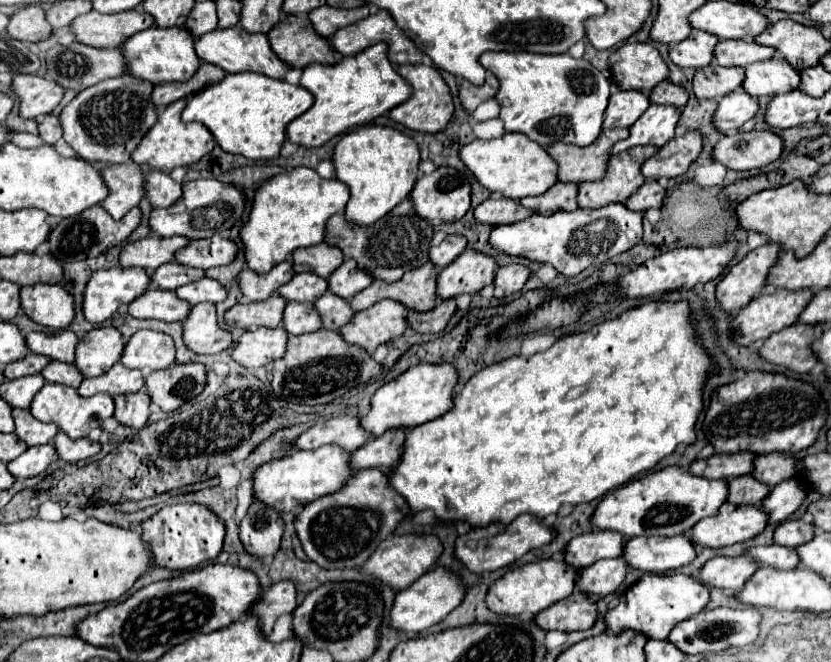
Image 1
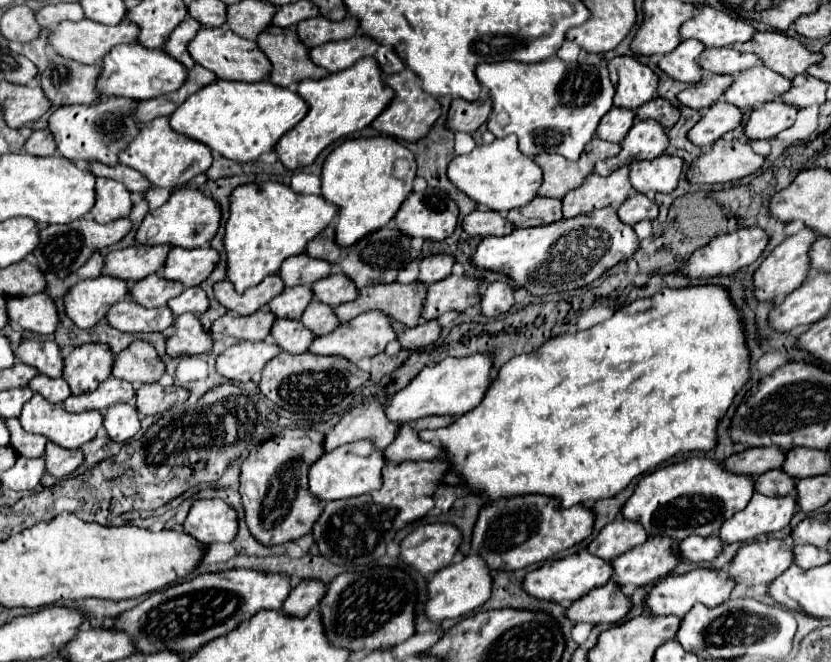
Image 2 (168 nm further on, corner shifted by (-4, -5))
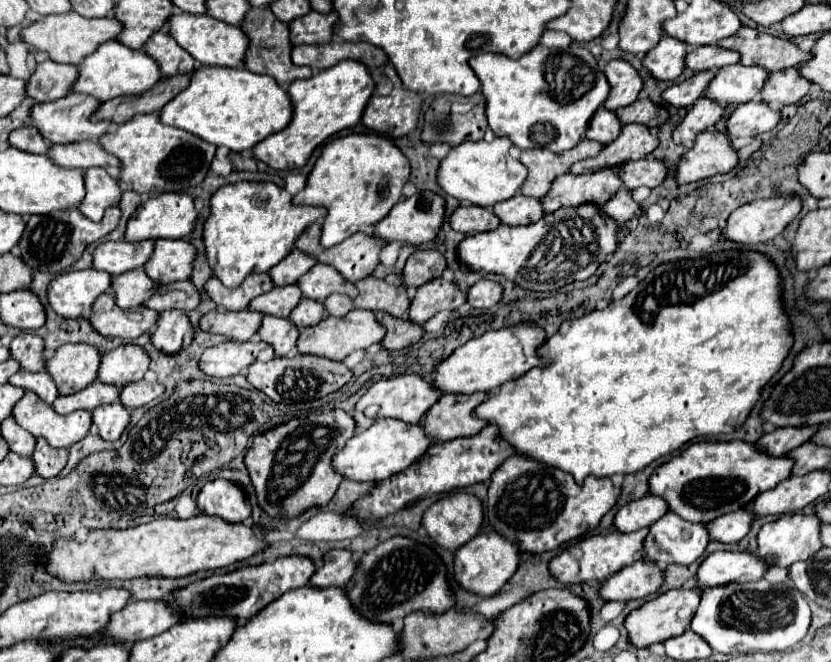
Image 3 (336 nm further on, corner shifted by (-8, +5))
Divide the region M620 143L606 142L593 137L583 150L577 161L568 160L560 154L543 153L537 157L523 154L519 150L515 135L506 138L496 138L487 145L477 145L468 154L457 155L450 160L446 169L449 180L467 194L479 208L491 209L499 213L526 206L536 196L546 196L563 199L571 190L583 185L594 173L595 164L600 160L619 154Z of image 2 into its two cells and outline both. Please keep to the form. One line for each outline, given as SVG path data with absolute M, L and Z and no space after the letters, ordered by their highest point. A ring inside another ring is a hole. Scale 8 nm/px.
M515 135L496 138L491 144L477 145L472 152L457 155L450 160L446 174L479 208L499 213L508 213L511 209L526 206L538 196L539 188L543 185L543 169L535 162L534 157L519 150Z
M595 135L577 161L554 153L534 157L535 162L543 169L543 185L539 188L538 195L563 199L569 191L583 185L594 173L598 161L619 154L621 147L620 143L606 142Z

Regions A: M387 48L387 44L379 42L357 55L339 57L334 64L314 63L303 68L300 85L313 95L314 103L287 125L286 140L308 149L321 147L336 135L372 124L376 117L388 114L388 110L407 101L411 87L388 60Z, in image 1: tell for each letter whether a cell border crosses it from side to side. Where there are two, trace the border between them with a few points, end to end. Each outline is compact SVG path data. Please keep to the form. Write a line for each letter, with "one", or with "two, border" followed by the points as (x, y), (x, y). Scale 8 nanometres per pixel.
A: one

